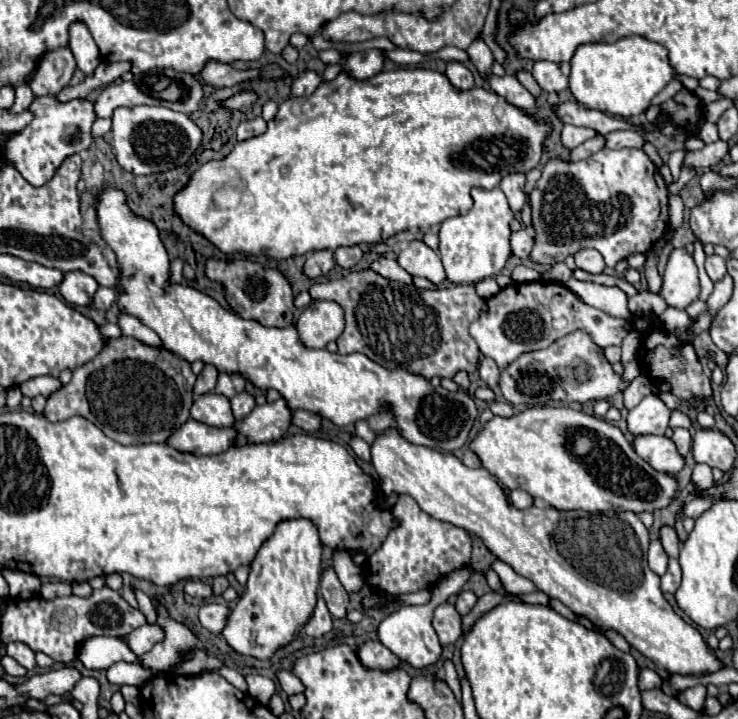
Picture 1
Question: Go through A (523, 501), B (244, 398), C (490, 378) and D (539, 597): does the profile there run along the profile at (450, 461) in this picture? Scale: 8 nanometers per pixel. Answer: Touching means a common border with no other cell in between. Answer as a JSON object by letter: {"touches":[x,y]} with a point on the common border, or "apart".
{"A":{"touches":[516,506]},"B":"apart","C":"apart","D":{"touches":[544,592]}}

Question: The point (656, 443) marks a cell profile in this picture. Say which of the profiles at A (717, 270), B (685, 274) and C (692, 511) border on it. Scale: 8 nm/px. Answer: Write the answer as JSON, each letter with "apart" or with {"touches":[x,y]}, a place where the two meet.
{"A":"apart","B":"apart","C":"apart"}

